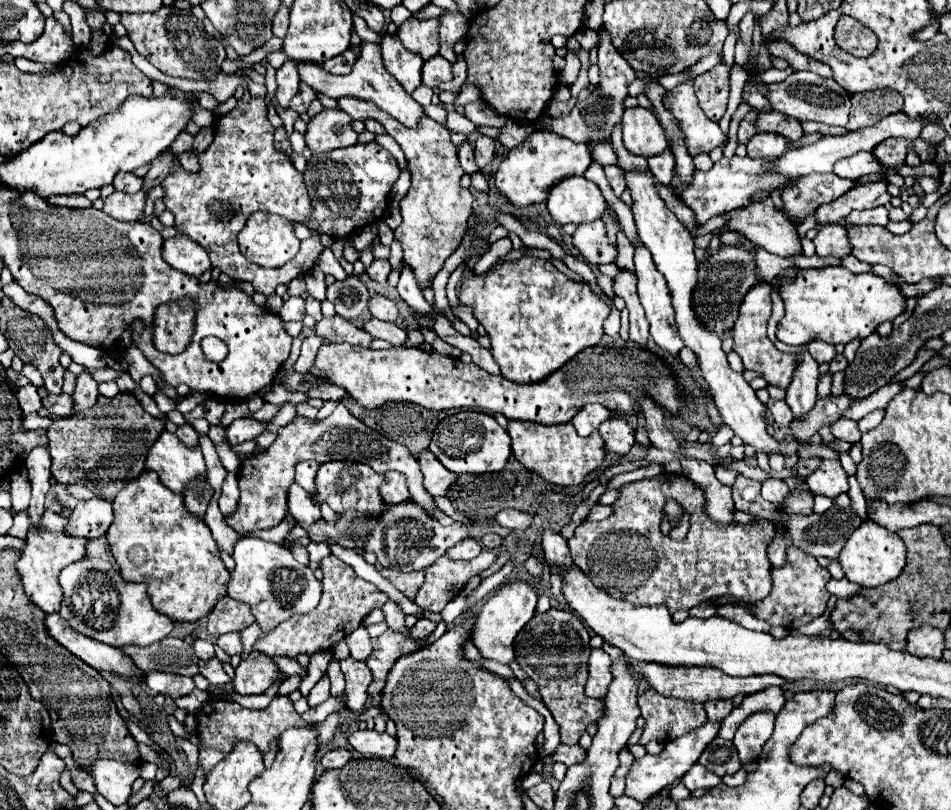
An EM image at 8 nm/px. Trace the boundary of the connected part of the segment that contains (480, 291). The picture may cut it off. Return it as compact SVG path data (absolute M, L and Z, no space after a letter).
M535 256L493 264L485 274L469 274L461 284L459 302L473 308L477 322L491 338L491 352L501 368L501 374L517 384L543 380L571 360L577 352L597 346L603 338L603 322L609 316L609 306L603 304L585 282L569 280L549 260Z

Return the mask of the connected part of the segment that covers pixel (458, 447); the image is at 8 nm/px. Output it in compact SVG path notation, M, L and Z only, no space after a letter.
M463 410L443 418L437 424L437 428L433 430L429 450L447 470L455 474L485 474L499 472L505 468L507 458L511 454L511 440L507 430L501 428L491 414L479 410Z

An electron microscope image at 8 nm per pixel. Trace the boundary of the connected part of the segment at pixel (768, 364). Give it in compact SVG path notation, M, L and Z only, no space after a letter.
M757 284L753 286L747 294L745 300L741 302L737 324L733 324L733 350L741 356L743 366L747 370L757 372L761 378L767 380L767 384L777 386L777 388L787 388L793 376L793 366L795 366L795 356L779 352L773 342L767 338L767 322L771 318L771 284Z

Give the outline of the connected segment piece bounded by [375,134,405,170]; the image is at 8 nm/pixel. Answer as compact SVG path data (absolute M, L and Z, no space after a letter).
M375 134L375 142L379 142L383 148L387 148L387 150L397 158L397 162L399 162L401 170L405 168L405 154L403 154L403 150L399 148L399 144L397 144L389 134L381 134L381 136L377 136L377 134Z

